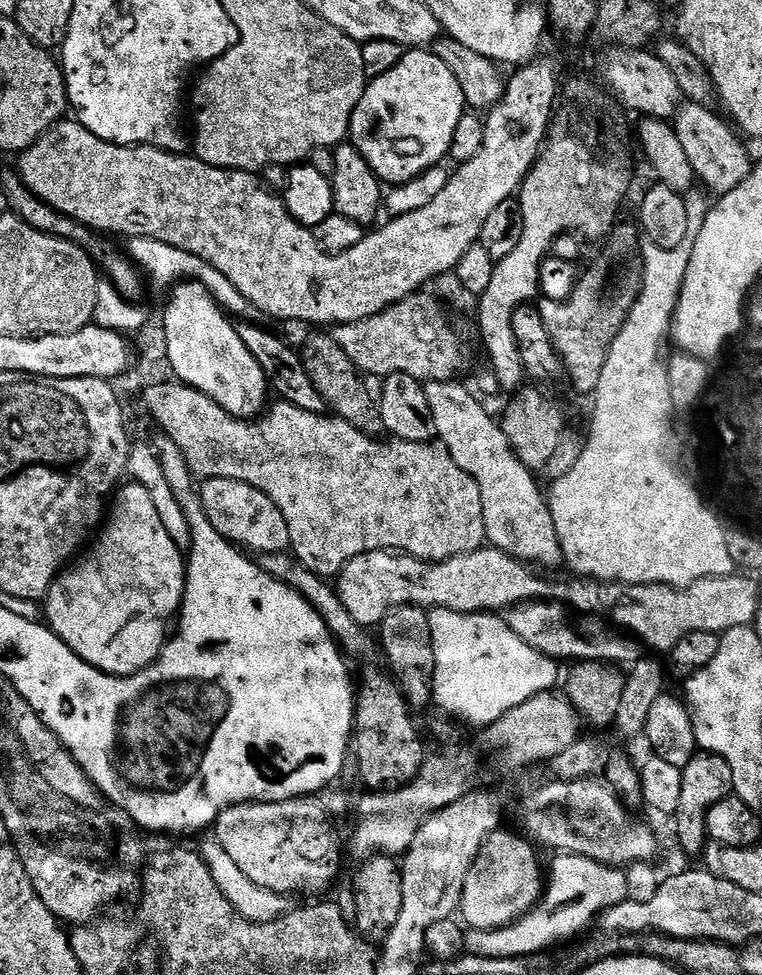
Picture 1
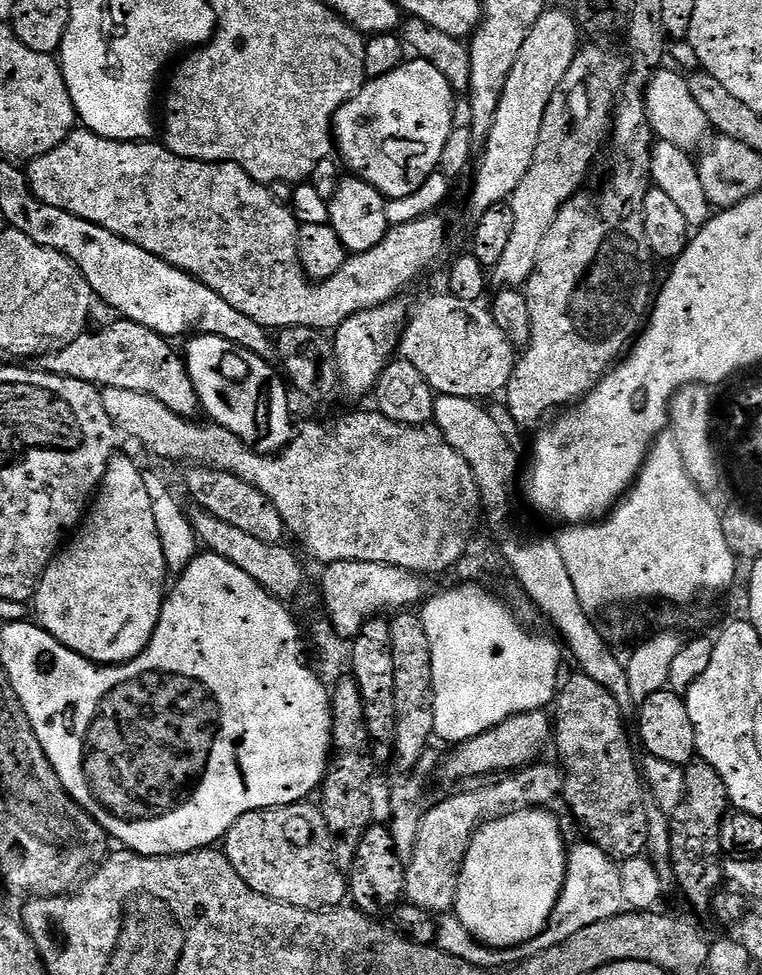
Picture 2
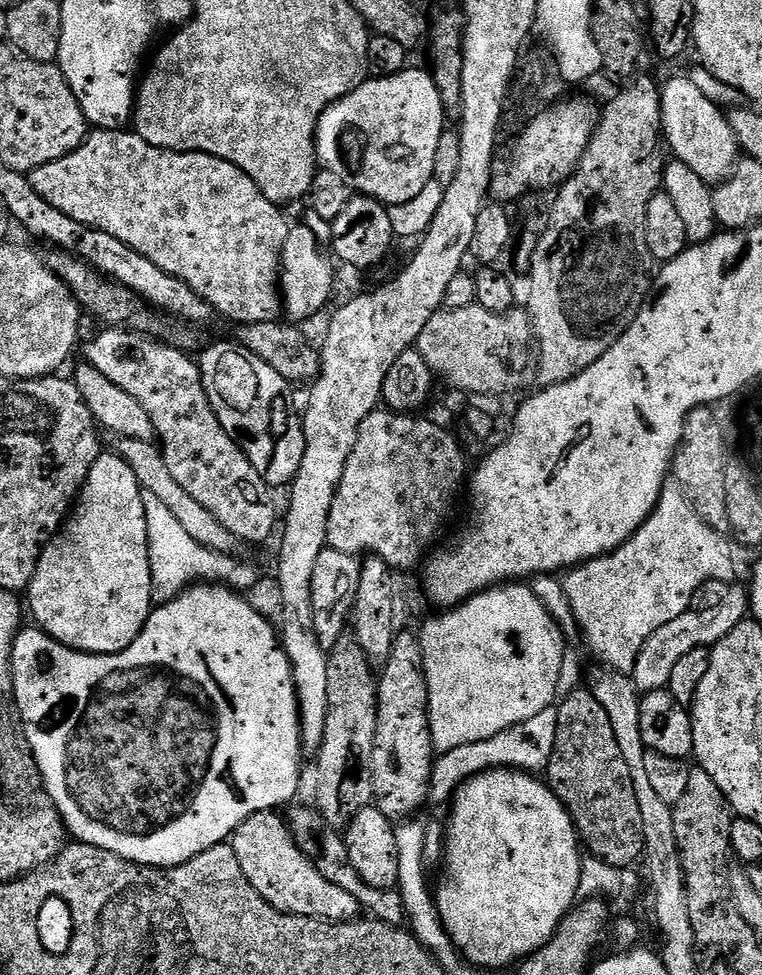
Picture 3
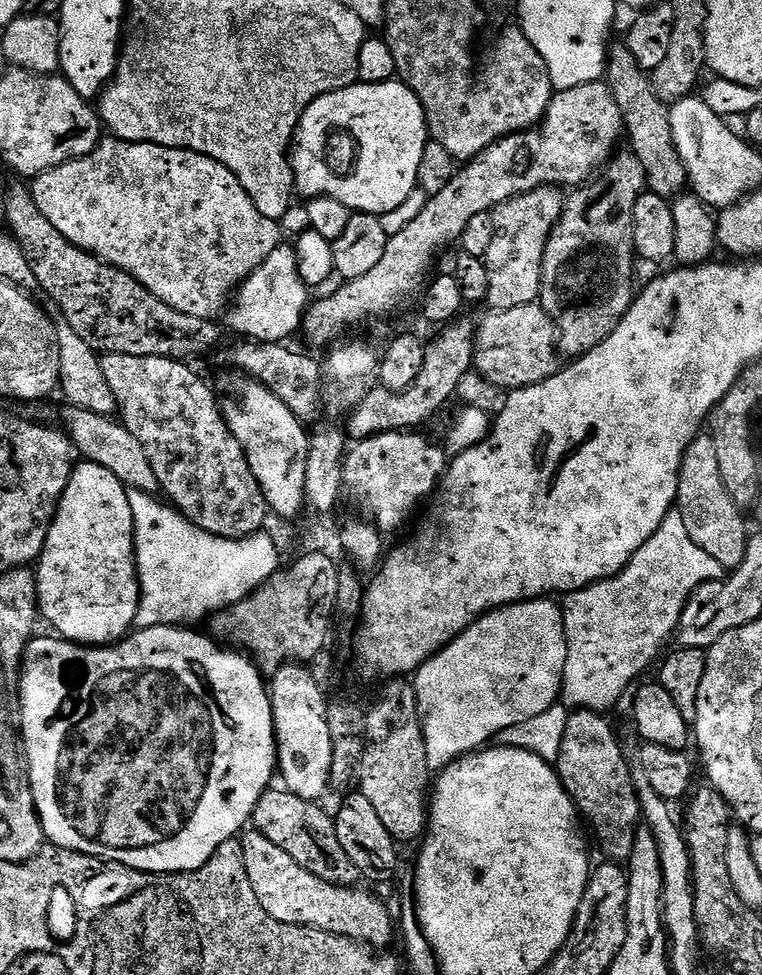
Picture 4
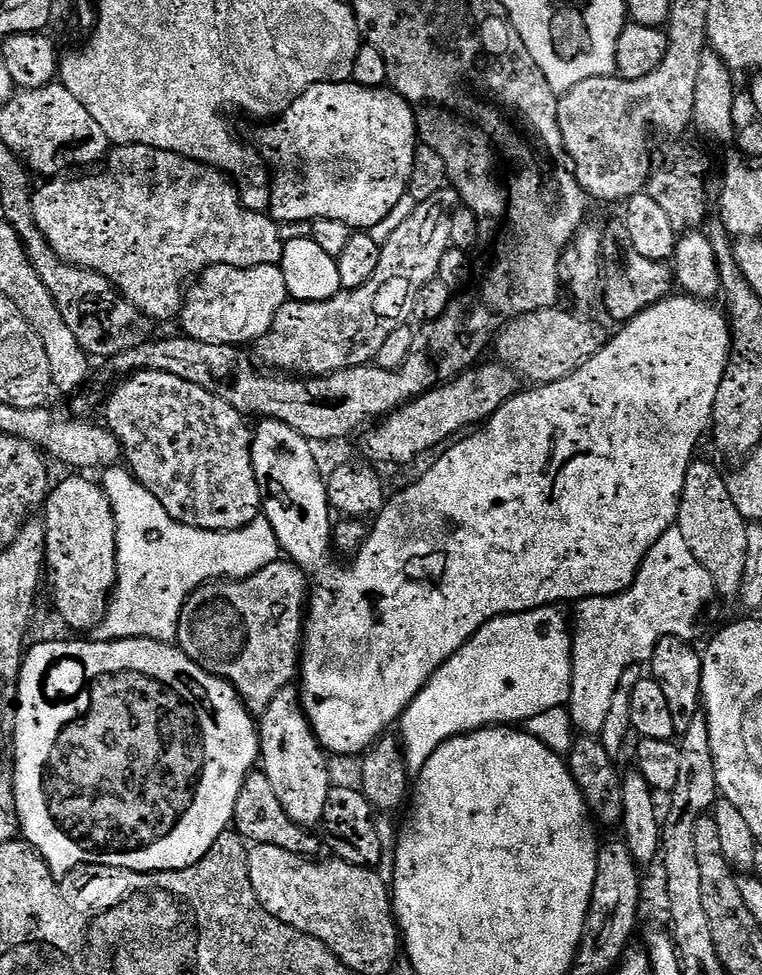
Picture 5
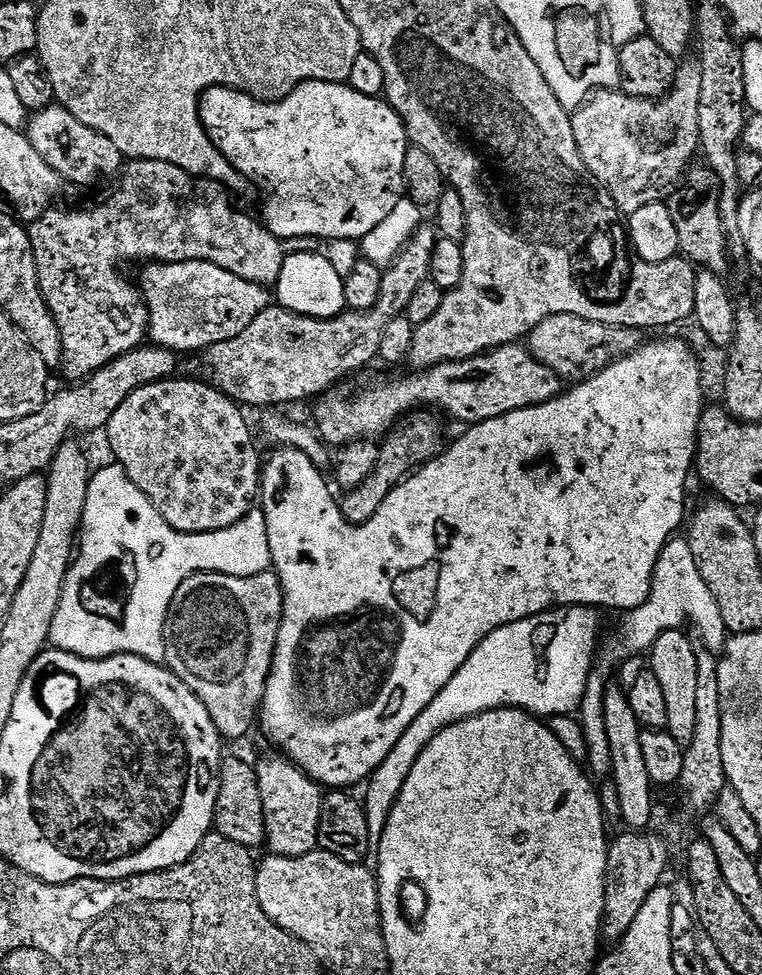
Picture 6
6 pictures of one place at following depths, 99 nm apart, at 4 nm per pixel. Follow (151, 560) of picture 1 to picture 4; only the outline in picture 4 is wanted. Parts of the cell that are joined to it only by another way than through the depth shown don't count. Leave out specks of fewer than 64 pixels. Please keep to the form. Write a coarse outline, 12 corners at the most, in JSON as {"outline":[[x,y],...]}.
{"outline":[[84,460],[34,568],[57,637],[111,646],[140,605],[129,489]]}

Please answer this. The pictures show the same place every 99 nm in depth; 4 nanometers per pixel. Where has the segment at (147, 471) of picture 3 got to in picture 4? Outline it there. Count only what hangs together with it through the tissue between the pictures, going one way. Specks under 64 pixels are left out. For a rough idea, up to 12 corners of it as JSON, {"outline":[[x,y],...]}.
{"outline":[[71,406],[63,431],[133,492],[161,495],[142,442],[119,419]]}

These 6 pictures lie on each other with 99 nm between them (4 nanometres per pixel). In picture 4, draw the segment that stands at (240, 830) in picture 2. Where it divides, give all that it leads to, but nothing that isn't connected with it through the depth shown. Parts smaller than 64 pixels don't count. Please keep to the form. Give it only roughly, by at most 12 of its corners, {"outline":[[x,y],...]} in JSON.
{"outline":[[255,830],[239,837],[270,918],[377,950],[394,916],[364,886],[298,866]]}

